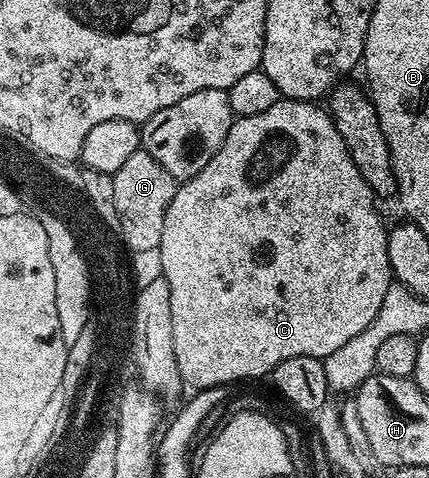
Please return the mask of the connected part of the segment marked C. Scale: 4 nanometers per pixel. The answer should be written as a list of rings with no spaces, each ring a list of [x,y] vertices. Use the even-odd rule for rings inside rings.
[[[278,97],[277,102],[267,108],[267,112],[259,112],[259,116],[237,118],[231,124],[227,140],[223,140],[219,152],[207,160],[207,168],[184,179],[171,200],[171,208],[167,208],[160,244],[161,277],[167,280],[167,288],[171,288],[171,344],[175,347],[179,376],[186,387],[209,390],[212,386],[225,386],[228,382],[241,382],[244,378],[261,378],[264,374],[266,377],[272,375],[276,366],[283,364],[283,360],[291,360],[291,356],[311,356],[324,360],[373,323],[383,299],[387,297],[387,288],[394,285],[387,252],[389,235],[387,225],[377,211],[378,199],[371,192],[367,180],[359,176],[359,168],[355,168],[355,160],[337,123],[328,109],[321,107],[320,110],[319,107],[312,102]]]

